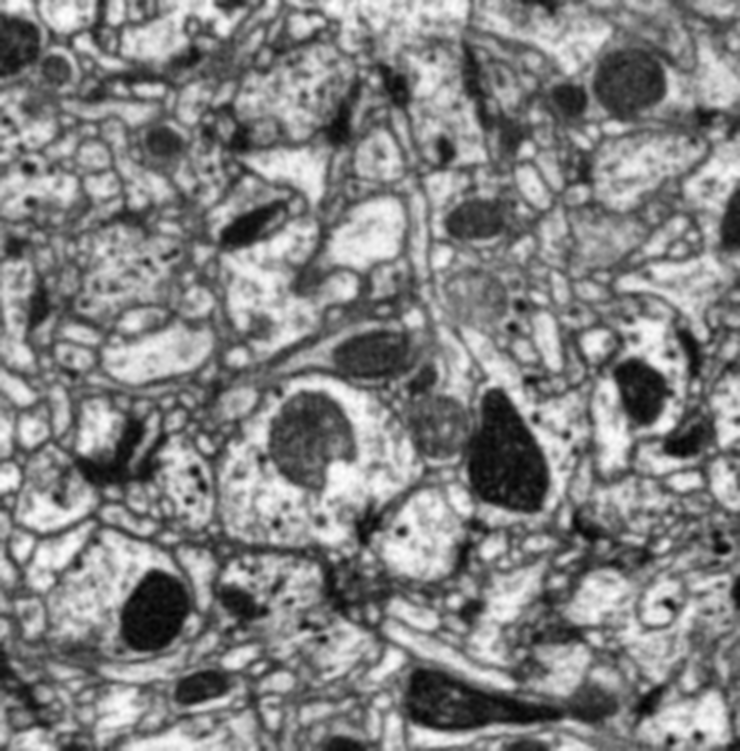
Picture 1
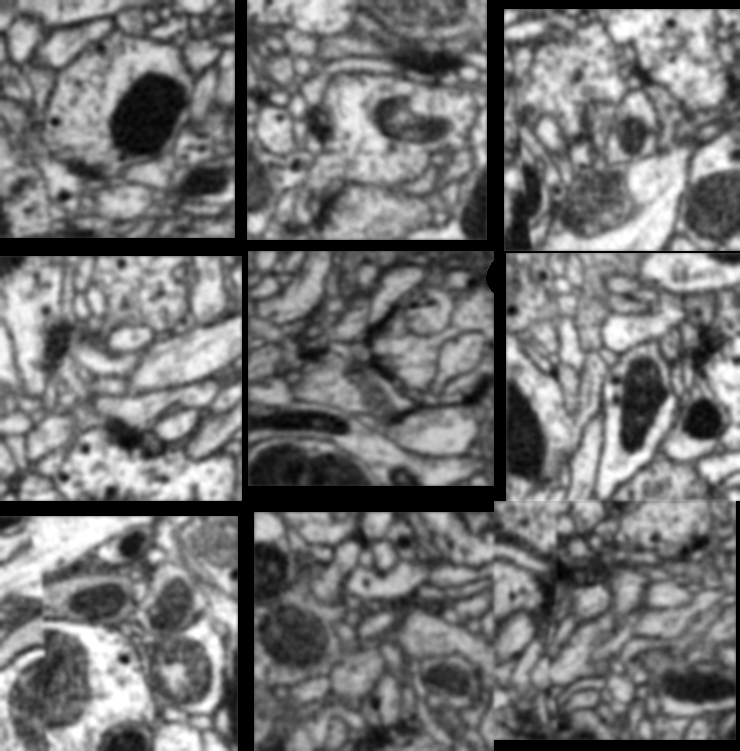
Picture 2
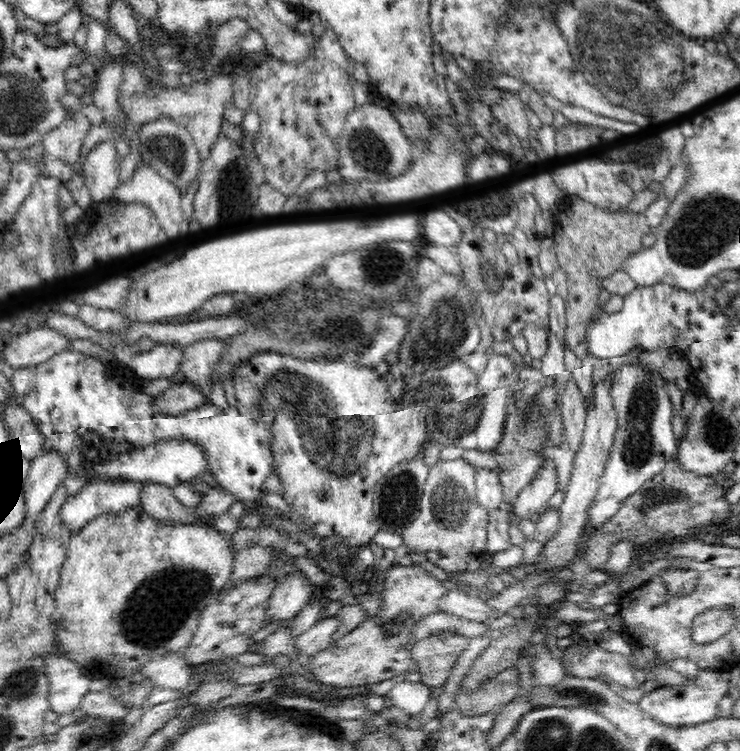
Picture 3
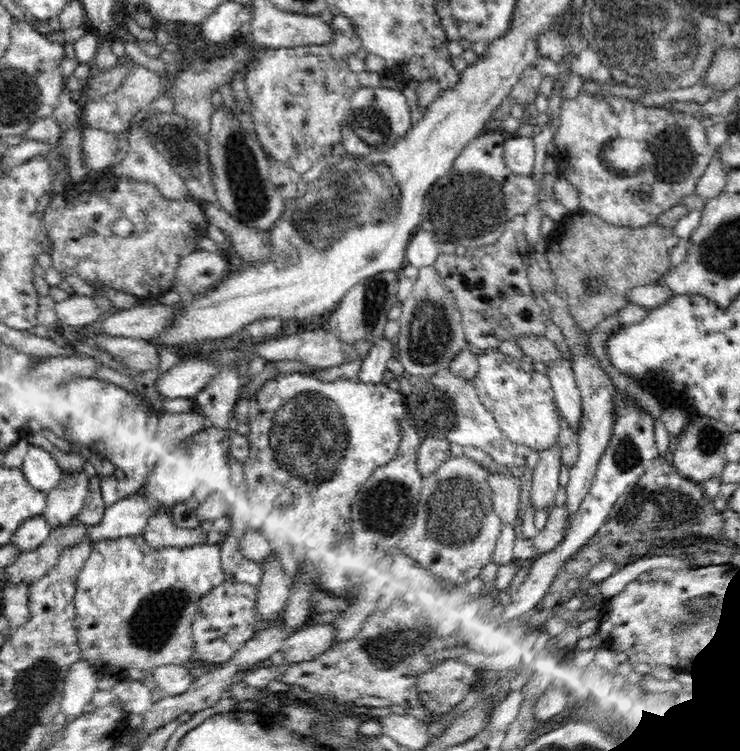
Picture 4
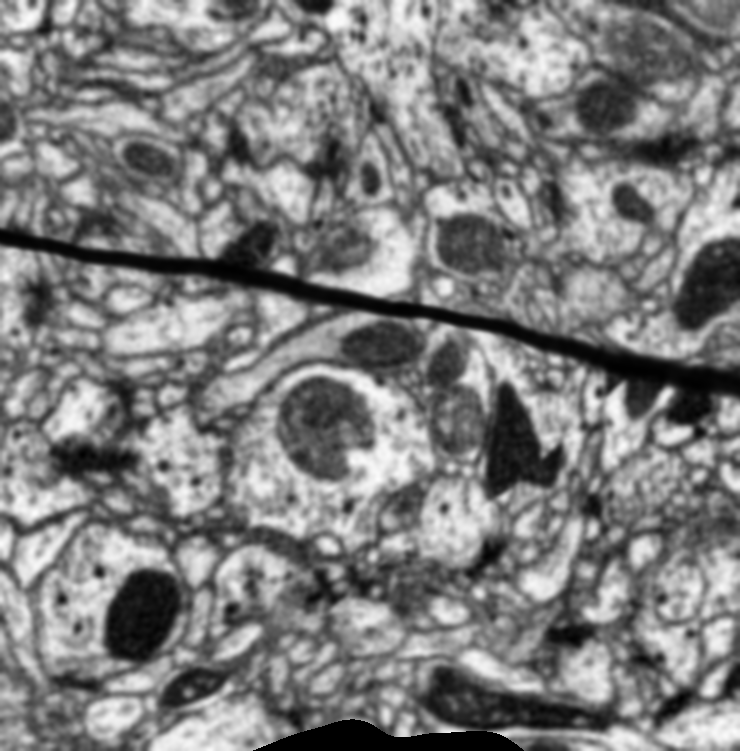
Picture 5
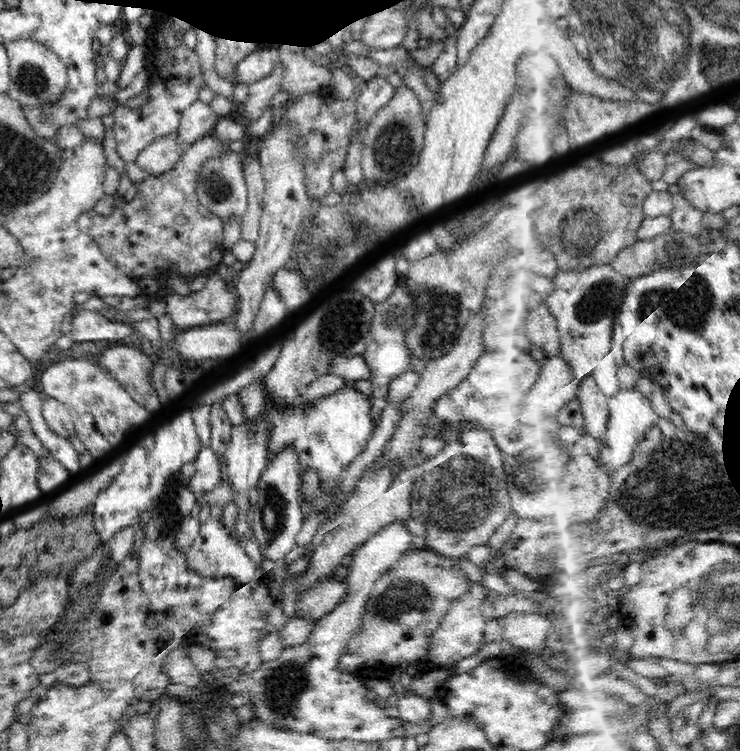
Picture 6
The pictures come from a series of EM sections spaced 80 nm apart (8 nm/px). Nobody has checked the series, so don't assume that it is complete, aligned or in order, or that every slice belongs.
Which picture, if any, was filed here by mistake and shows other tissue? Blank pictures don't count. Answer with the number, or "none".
none

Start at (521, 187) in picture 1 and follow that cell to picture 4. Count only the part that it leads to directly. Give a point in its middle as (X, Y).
(519, 151)

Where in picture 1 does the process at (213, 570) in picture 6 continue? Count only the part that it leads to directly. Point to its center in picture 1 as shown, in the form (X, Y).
(125, 596)

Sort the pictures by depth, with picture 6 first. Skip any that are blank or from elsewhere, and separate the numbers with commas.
6, 4, 3, 2, 5, 1

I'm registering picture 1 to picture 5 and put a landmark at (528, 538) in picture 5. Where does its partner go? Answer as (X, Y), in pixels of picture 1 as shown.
(503, 551)

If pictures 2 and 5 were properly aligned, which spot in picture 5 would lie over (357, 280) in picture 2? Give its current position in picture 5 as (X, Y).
(610, 545)

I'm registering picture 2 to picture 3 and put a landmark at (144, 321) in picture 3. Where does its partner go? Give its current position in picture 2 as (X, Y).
(176, 378)

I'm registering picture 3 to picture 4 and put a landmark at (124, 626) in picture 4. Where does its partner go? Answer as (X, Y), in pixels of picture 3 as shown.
(117, 618)

